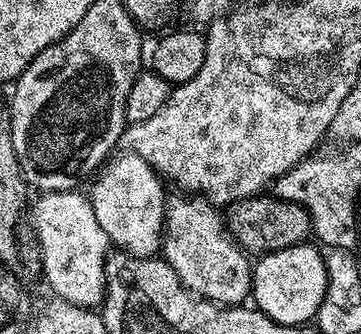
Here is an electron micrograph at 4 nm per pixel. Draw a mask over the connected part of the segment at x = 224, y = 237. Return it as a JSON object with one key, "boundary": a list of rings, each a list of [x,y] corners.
{"boundary":[[[174,195],[168,196],[167,210],[163,220],[163,244],[161,246],[162,260],[173,267],[173,271],[181,279],[181,283],[205,301],[214,301],[228,307],[238,306],[248,300],[251,291],[251,275],[253,272],[253,261],[248,254],[244,253],[234,237],[230,228],[225,227],[225,217],[216,206],[204,197],[198,195]]]}

